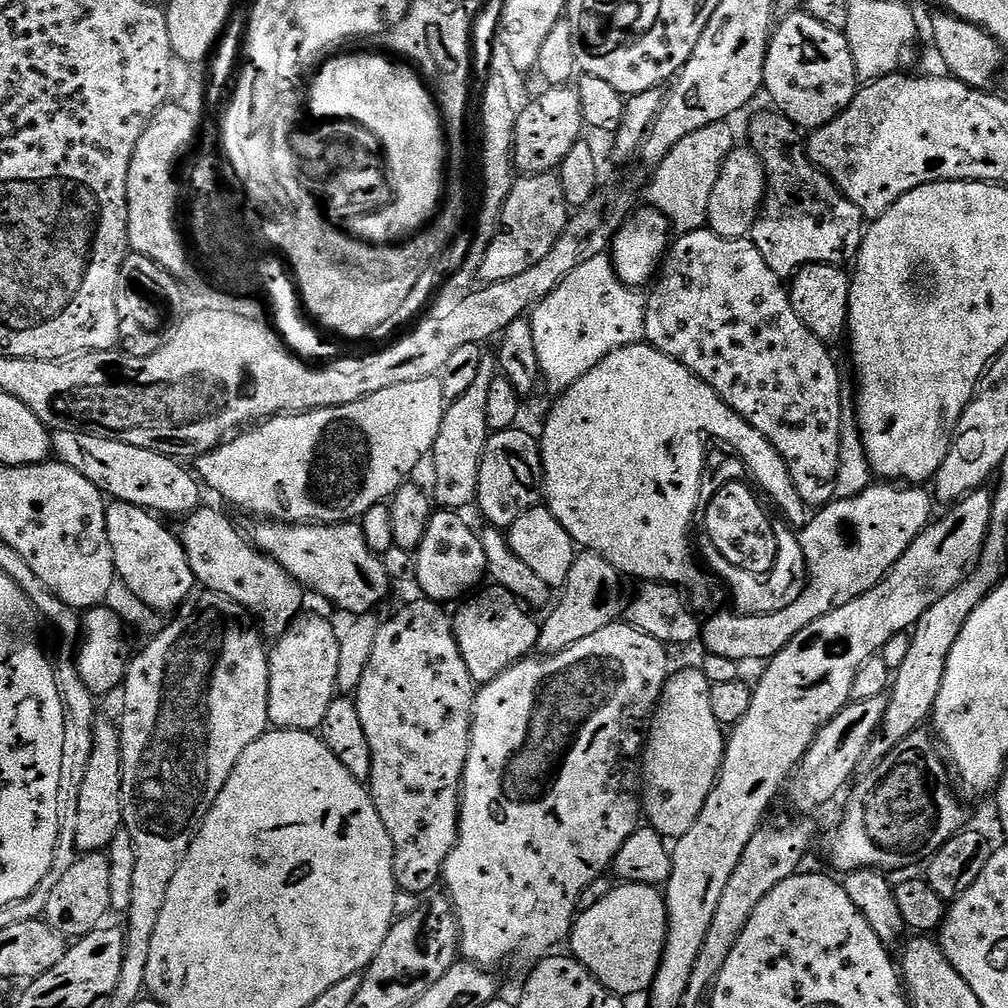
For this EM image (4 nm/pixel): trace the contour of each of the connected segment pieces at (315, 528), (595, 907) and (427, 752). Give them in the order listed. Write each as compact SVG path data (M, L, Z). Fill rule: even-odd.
M359 523L257 524L260 525L250 532L255 547L282 566L282 570L309 593L317 592L322 599L352 612L353 617L369 615L387 598L388 572L383 562L372 553Z
M621 883L577 915L570 937L571 955L586 966L608 992L621 998L647 993L658 974L668 937L668 902L659 887Z
M419 598L420 600L416 600L413 604L408 604L404 609L401 610L400 613L397 614L396 617L393 618L392 621L385 623L383 627L381 627L380 633L378 634L378 638L374 642L374 654L370 654L370 660L366 665L365 673L362 674L361 684L356 688L354 693L354 699L356 705L358 706L358 718L362 718L362 727L366 730L366 742L370 742L370 754L372 755L372 778L370 781L370 791L372 793L372 801L374 802L374 806L378 810L378 818L382 818L382 826L386 826L386 830L390 834L390 842L394 846L394 874L396 875L396 887L397 889L406 891L406 892L414 892L417 894L423 894L423 892L428 892L431 890L435 884L438 884L438 881L441 879L444 863L446 862L446 858L450 854L450 850L454 850L454 846L456 845L456 839L458 838L458 834L460 833L460 789L464 783L464 771L466 770L466 758L468 757L468 752L472 748L472 711L474 710L474 706L476 705L476 694L478 691L477 681L474 679L473 669L470 667L469 661L466 659L466 654L464 651L460 649L460 642L456 635L456 629L454 627L454 620L451 615L448 616L443 612L445 610L439 603L436 603L433 600L429 600L427 598Z

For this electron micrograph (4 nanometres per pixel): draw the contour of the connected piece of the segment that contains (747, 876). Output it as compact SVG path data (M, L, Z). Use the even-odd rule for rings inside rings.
M811 819L784 820L781 824L769 823L750 838L750 846L742 854L738 866L734 866L734 874L730 874L730 882L726 882L726 891L718 901L718 911L710 921L710 930L706 930L706 942L702 942L702 950L698 950L698 962L694 962L694 974L690 974L687 1003L696 1004L709 995L716 983L716 975L726 966L726 958L730 958L730 950L734 950L734 942L746 930L746 922L750 922L750 914L754 914L754 906L778 886L778 882L786 882L786 878L797 875L801 871L804 859L812 848L812 839L816 836L816 828Z

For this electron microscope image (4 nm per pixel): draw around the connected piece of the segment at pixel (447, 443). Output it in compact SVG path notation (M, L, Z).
M485 358L474 386L470 386L470 390L466 390L462 398L451 401L444 409L442 430L438 430L438 438L430 453L430 465L436 471L436 485L430 488L430 492L441 509L464 510L467 504L476 504L478 470L482 466L482 454L490 435L486 418L486 397L490 395L490 382L494 382L497 374L497 361Z

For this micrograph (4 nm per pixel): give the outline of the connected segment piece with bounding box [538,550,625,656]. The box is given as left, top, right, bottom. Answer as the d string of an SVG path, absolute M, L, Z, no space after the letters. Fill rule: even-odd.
M581 551L570 566L570 574L559 593L560 605L553 610L552 616L542 620L538 648L544 656L553 656L598 630L617 623L624 612L624 584L622 574L606 558L597 552Z

